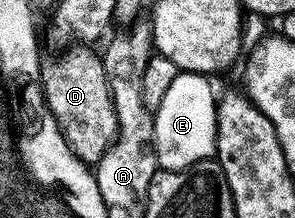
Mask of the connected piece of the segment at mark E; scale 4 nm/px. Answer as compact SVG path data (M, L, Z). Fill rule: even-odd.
M180 73L165 92L165 101L153 112L155 121L155 157L165 171L180 171L216 154L216 92L211 92L210 78L199 73Z

